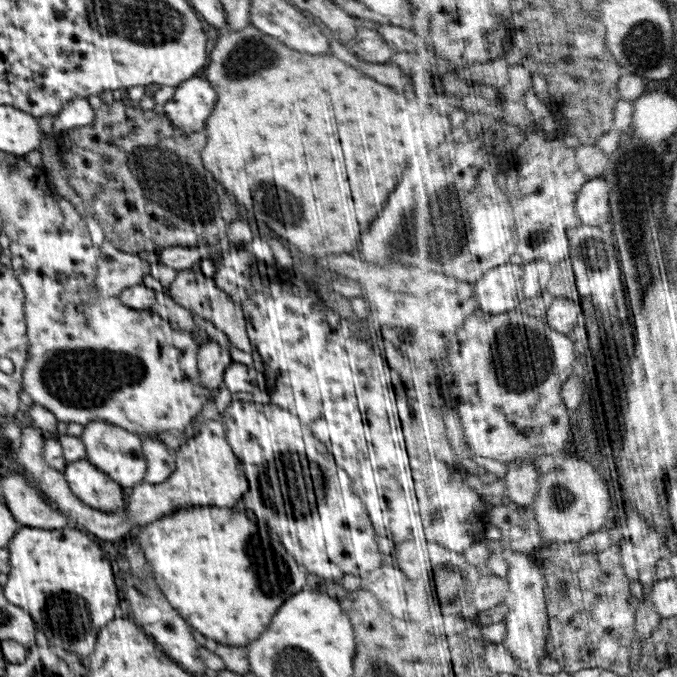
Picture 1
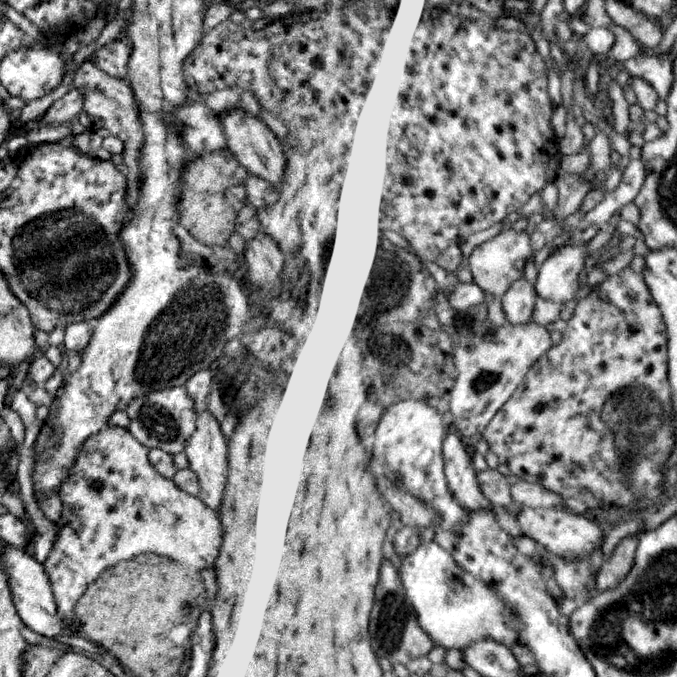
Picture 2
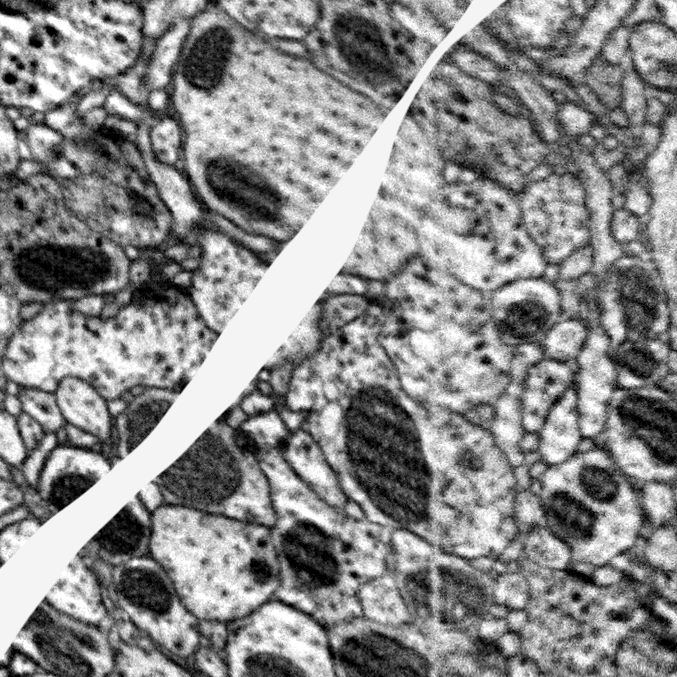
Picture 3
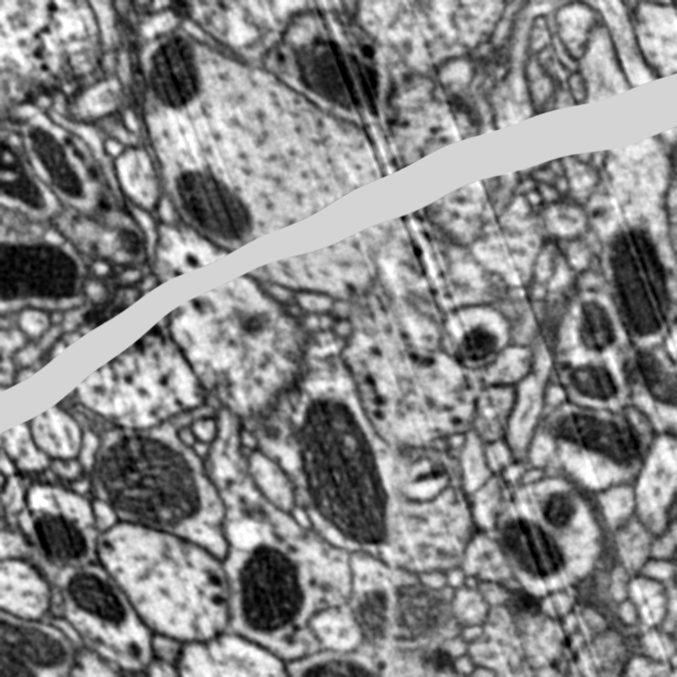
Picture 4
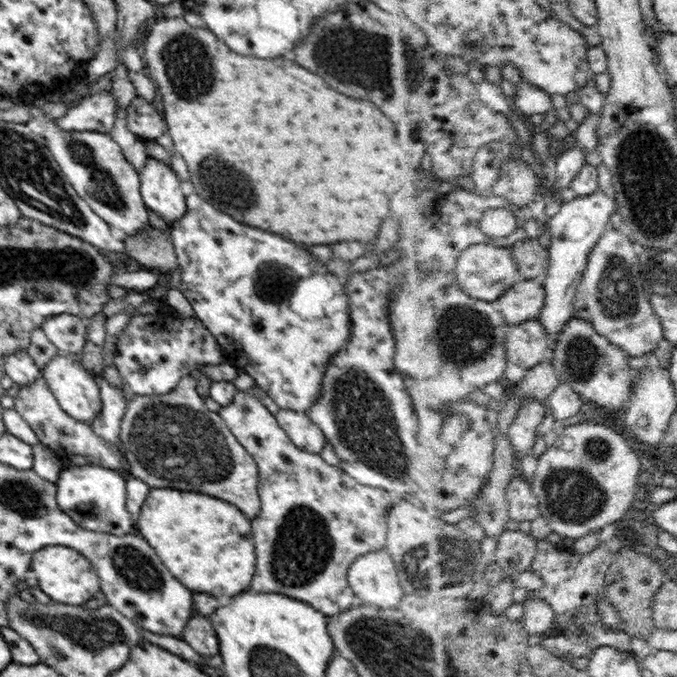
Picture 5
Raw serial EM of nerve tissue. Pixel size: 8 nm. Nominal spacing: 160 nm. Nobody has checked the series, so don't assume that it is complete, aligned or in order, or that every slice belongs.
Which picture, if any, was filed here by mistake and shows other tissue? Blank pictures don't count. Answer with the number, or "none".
2

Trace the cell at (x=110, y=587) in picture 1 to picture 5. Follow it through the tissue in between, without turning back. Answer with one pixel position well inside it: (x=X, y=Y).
(x=69, y=578)

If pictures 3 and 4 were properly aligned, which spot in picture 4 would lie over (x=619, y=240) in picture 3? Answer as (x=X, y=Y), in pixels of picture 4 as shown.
(x=570, y=264)

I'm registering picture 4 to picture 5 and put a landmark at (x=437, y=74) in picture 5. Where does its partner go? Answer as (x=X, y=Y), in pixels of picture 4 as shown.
(x=421, y=102)

